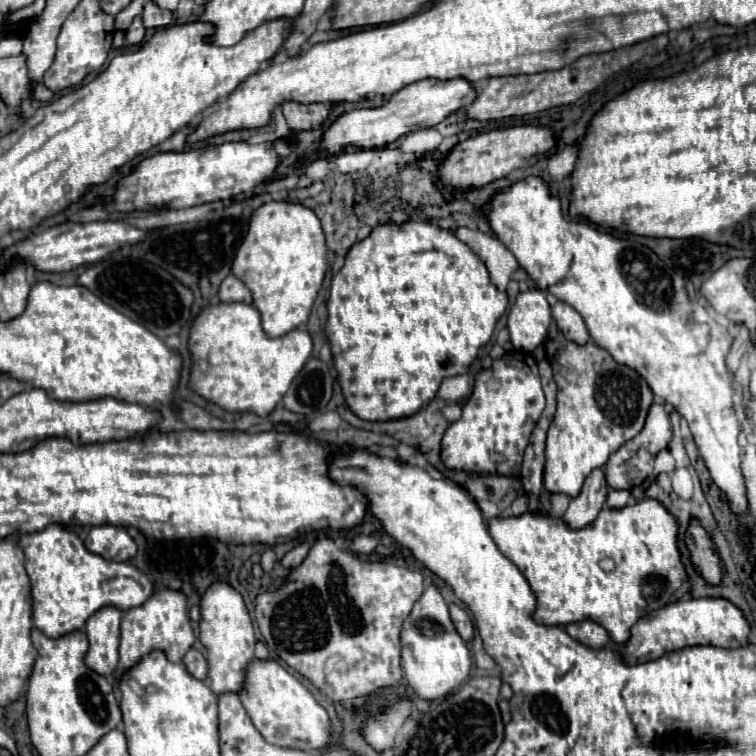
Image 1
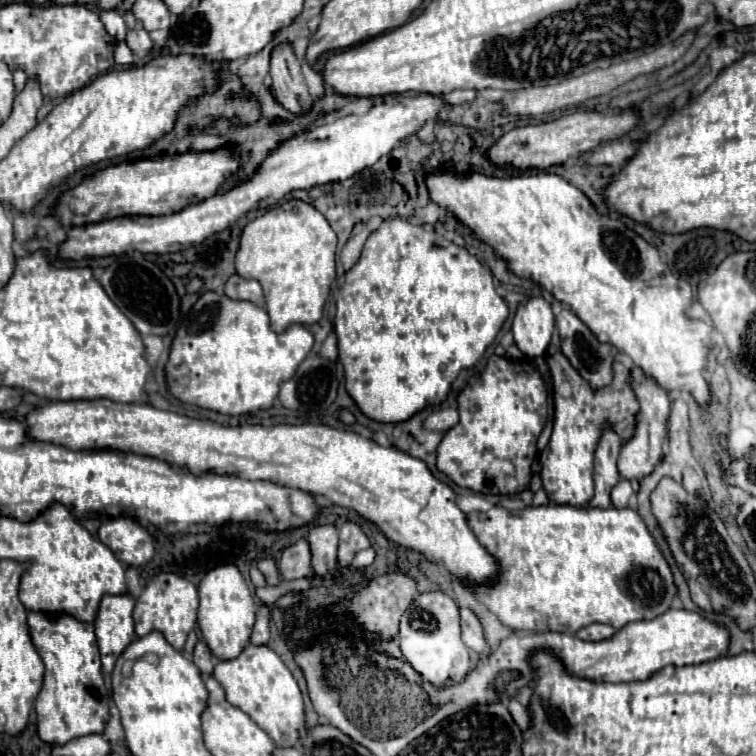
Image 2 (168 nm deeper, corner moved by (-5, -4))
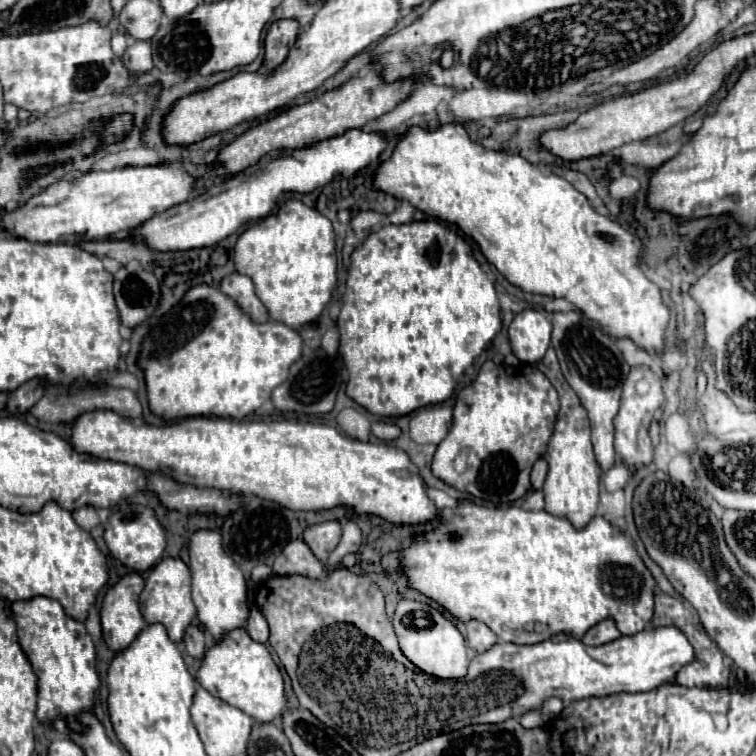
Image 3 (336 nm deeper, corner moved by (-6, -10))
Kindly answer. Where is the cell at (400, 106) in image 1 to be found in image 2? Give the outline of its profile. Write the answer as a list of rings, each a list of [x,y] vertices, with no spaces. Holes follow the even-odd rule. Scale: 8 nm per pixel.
[[[400,94],[386,104],[374,106],[366,114],[348,114],[326,126],[314,124],[298,136],[284,140],[268,154],[248,180],[242,180],[230,190],[202,200],[200,204],[190,204],[188,208],[168,216],[120,216],[116,220],[72,228],[66,242],[60,246],[60,256],[80,260],[84,256],[124,254],[130,248],[144,254],[166,254],[202,244],[214,232],[222,232],[232,226],[246,212],[270,208],[296,188],[310,190],[320,184],[340,182],[366,166],[376,164],[400,140],[418,132],[428,120],[436,120],[444,106],[446,102],[432,94],[422,94],[418,98]]]

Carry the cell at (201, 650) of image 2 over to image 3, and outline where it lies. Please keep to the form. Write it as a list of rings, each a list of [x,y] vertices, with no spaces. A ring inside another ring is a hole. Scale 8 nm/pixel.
[[[189,626],[187,632],[185,632],[185,640],[183,640],[183,644],[185,644],[185,650],[187,650],[193,658],[203,660],[205,652],[207,652],[207,640],[205,640],[205,634],[203,634],[201,628],[197,628],[197,626]]]

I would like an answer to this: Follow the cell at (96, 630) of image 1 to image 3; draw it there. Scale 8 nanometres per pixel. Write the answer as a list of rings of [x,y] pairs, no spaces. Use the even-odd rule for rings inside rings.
[[[127,574],[115,586],[111,586],[103,598],[103,640],[115,654],[125,650],[145,628],[145,620],[139,612],[141,590],[143,578],[139,574]]]

